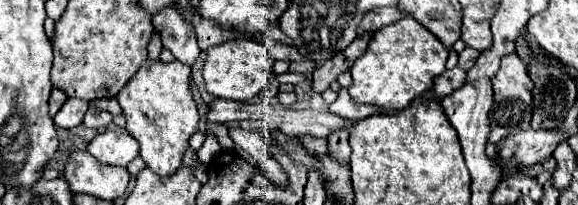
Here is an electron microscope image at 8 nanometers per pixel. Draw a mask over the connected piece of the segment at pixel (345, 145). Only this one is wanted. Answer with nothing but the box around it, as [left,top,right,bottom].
[329,129,351,163]

